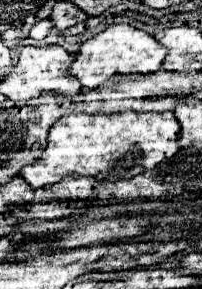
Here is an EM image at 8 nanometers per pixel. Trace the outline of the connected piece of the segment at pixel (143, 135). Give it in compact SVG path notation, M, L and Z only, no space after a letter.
M128 110L111 114L63 115L49 131L43 157L21 169L21 175L35 189L57 183L65 175L131 179L143 171L153 169L163 159L173 157L181 149L177 137L179 123L171 111L133 113Z

